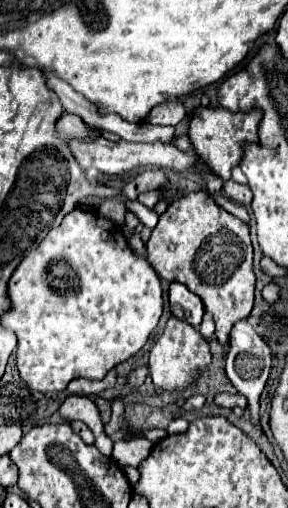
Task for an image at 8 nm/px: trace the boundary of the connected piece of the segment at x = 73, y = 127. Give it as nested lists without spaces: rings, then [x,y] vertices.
[[[65,112],[61,118],[59,118],[59,122],[55,122],[55,132],[59,134],[59,136],[63,136],[63,138],[87,138],[87,136],[93,136],[93,134],[89,134],[89,130],[85,128],[85,124],[83,124],[83,120],[79,118],[79,116],[75,116],[75,114],[69,114],[69,112]]]

